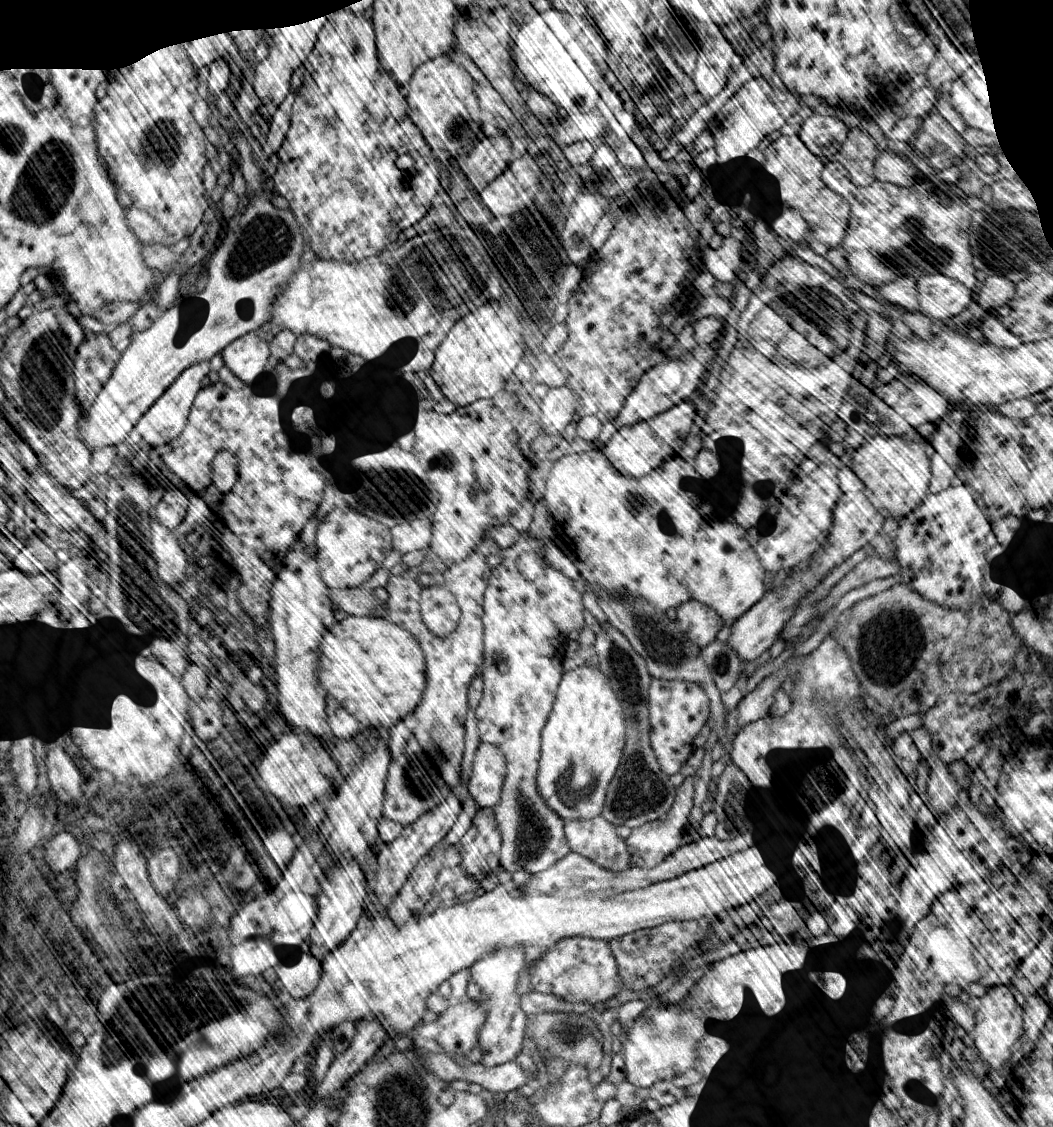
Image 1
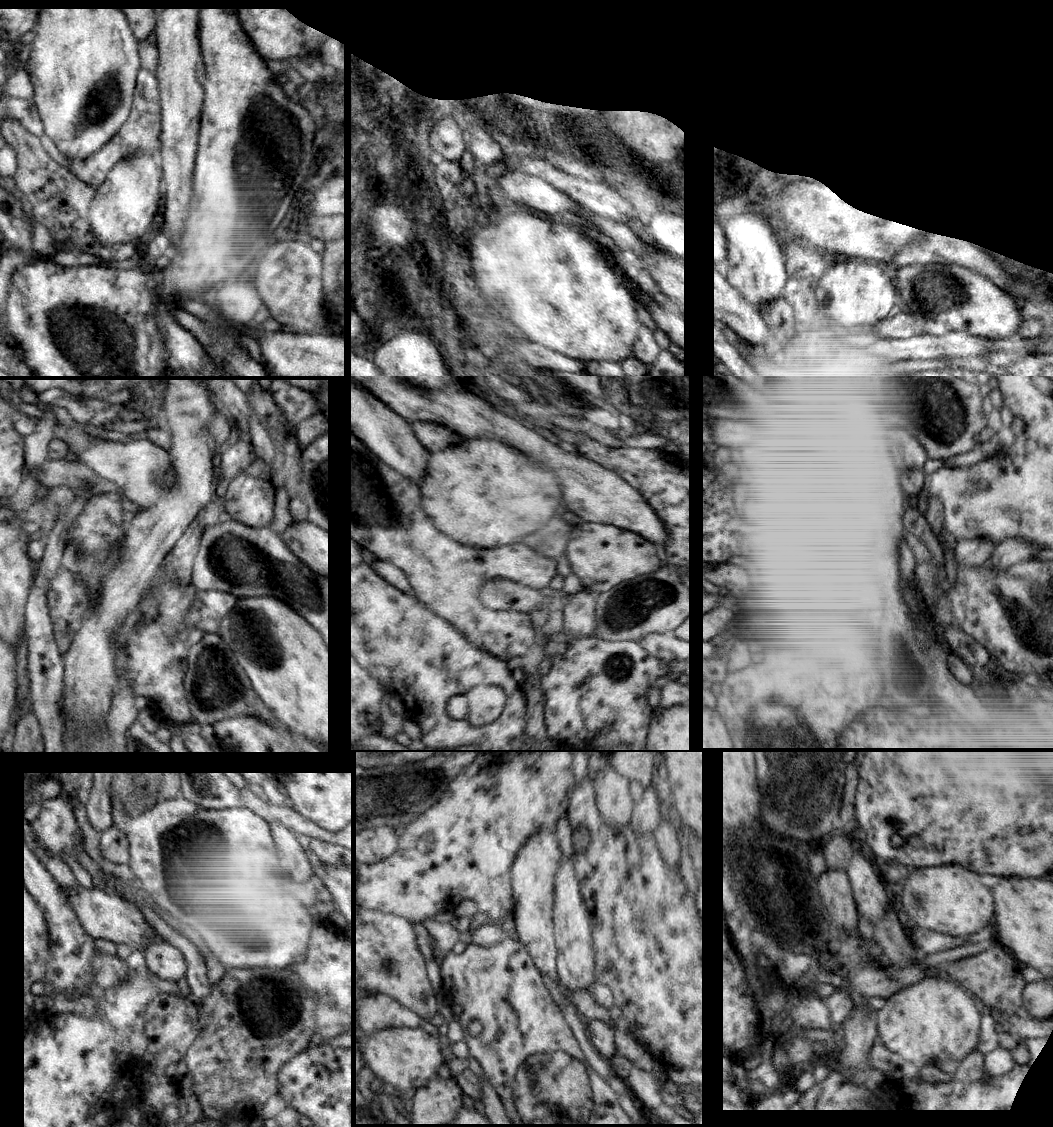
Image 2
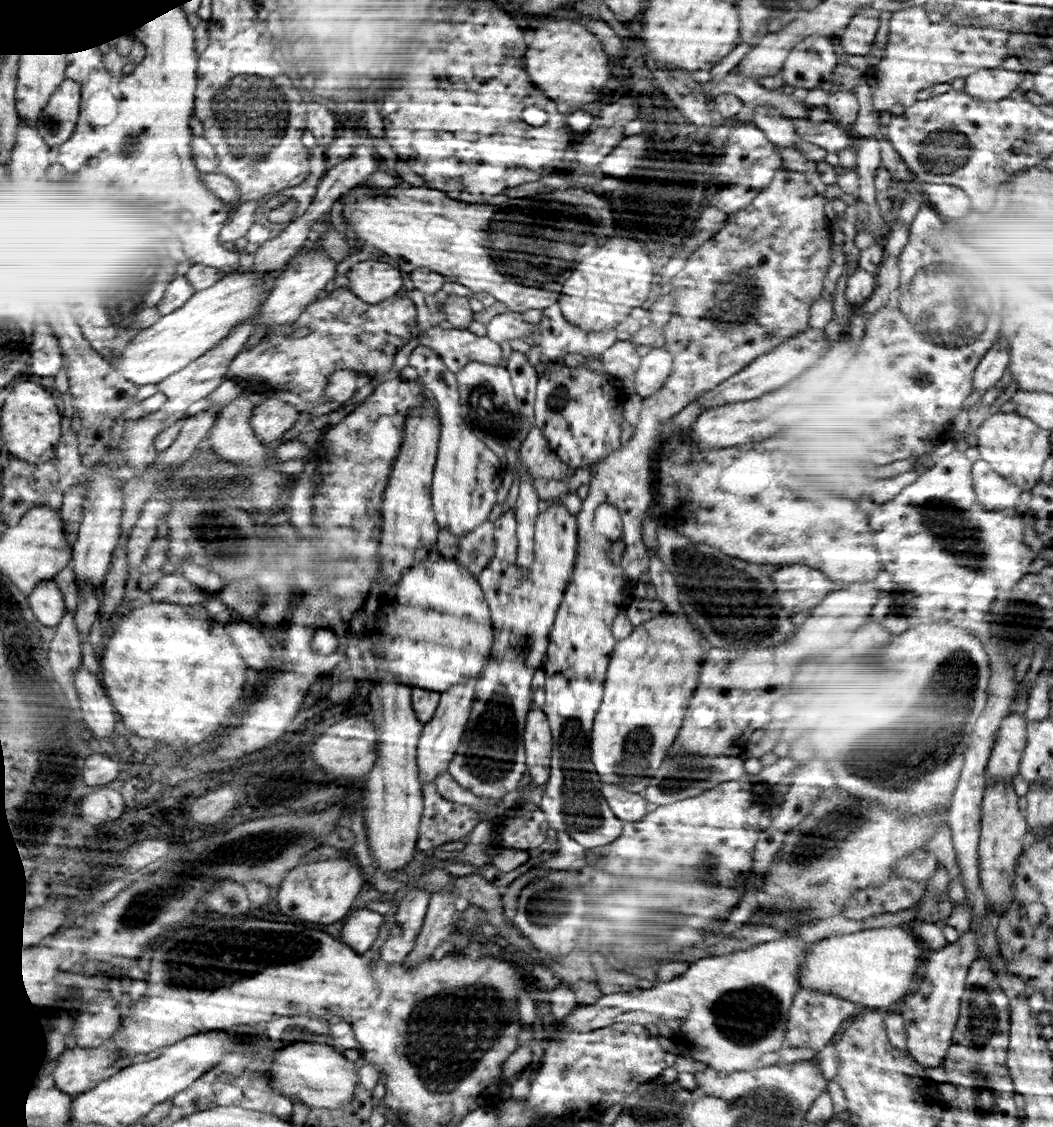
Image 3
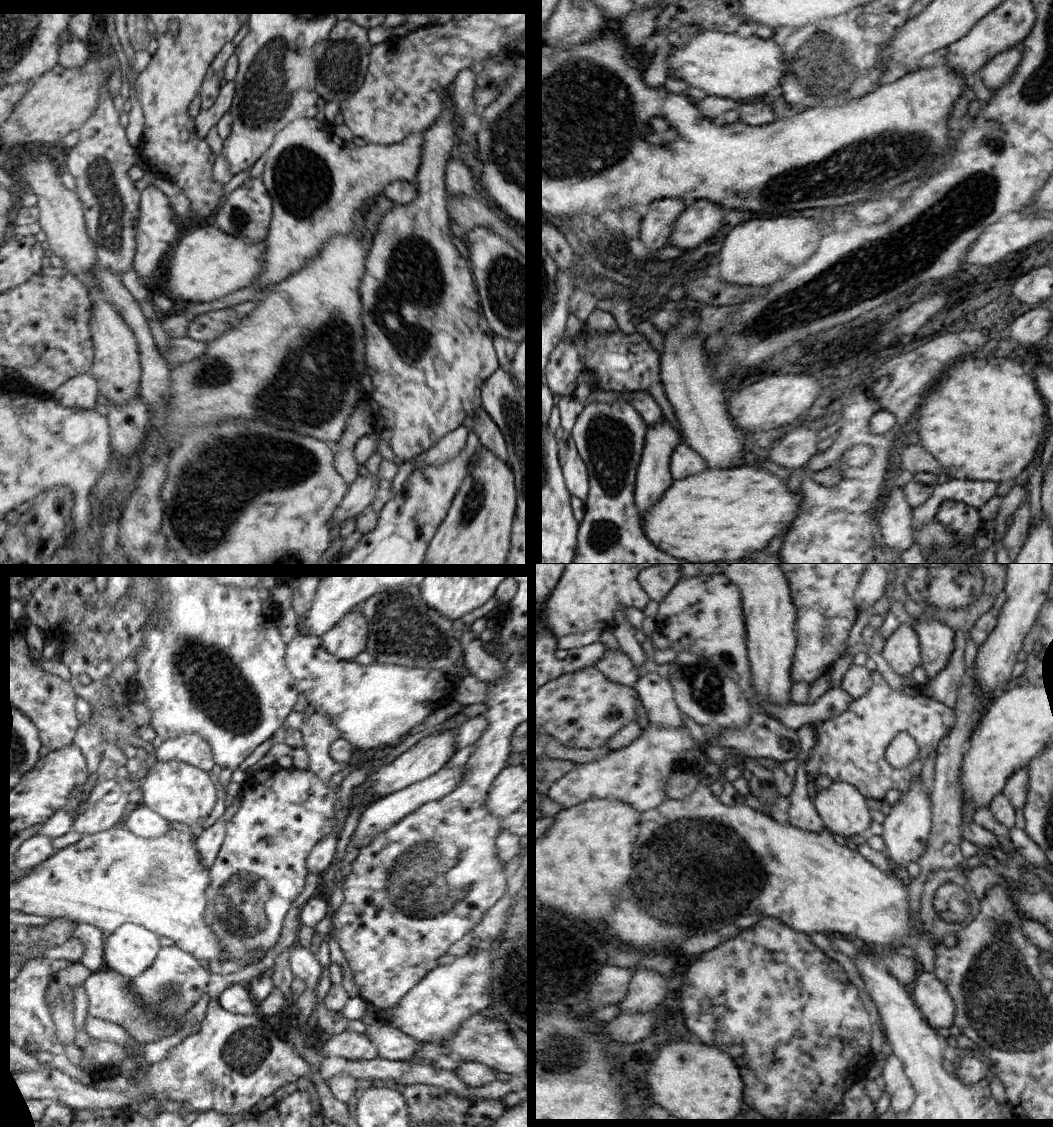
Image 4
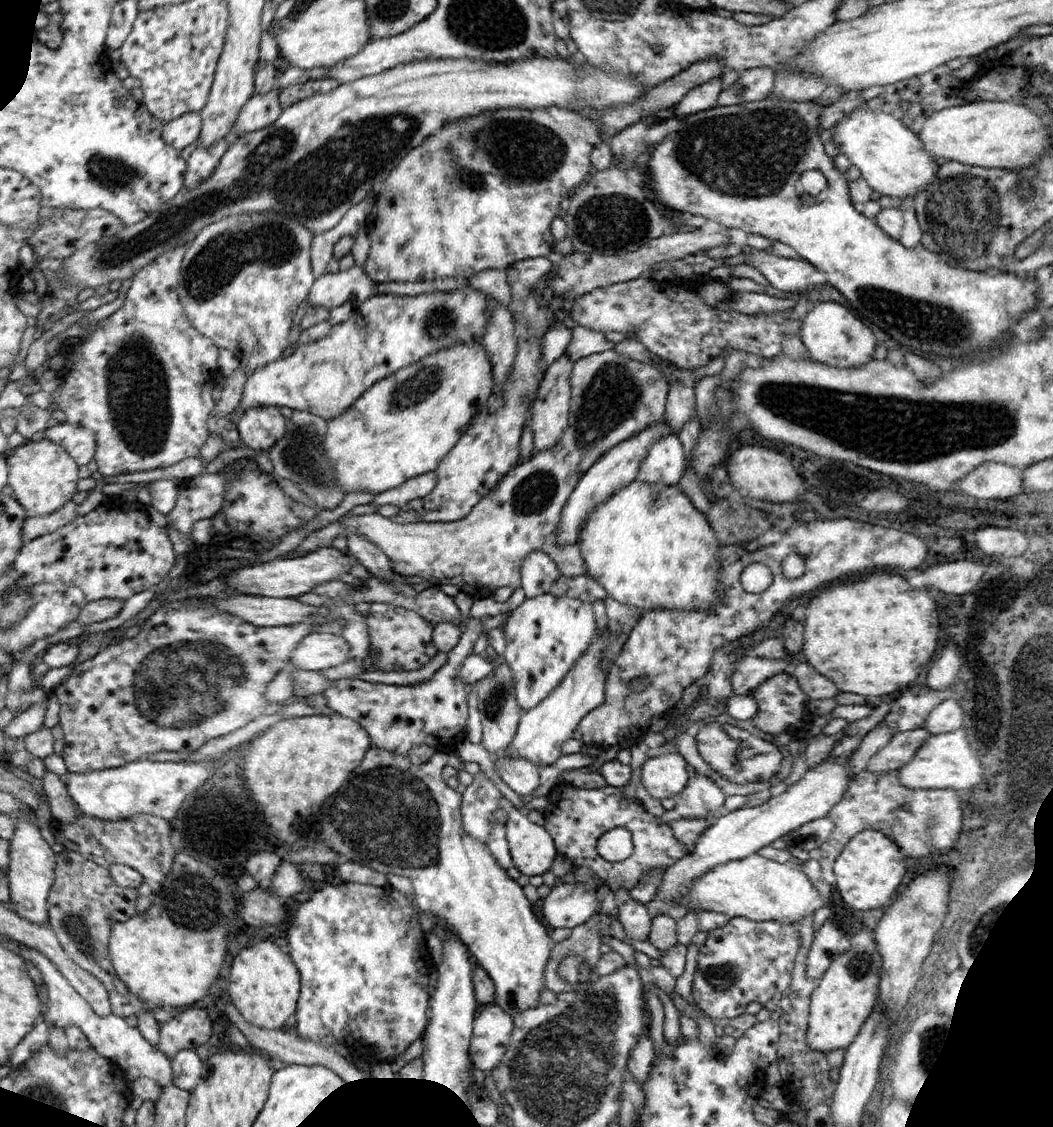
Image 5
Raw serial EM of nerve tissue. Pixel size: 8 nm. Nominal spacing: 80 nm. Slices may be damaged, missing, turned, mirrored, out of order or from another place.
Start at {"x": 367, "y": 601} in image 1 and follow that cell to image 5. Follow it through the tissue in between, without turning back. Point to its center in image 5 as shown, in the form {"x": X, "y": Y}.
{"x": 538, "y": 575}

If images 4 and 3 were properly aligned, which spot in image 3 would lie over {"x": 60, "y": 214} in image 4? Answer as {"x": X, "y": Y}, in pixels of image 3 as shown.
{"x": 1030, "y": 1057}

